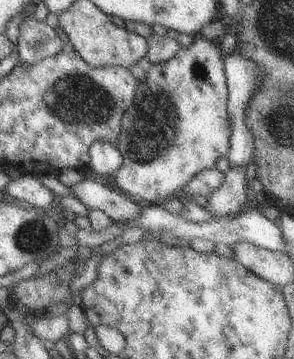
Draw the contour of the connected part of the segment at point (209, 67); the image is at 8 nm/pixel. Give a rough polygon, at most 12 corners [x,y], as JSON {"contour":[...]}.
{"contour":[[219,44],[152,64],[125,111],[118,190],[179,196],[227,157]]}

